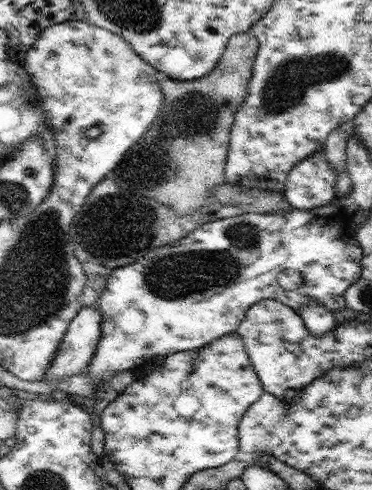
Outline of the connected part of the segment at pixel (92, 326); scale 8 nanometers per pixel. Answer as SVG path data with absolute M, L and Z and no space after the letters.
M83 304L69 323L44 380L60 382L87 370L101 336L102 316L96 306Z

